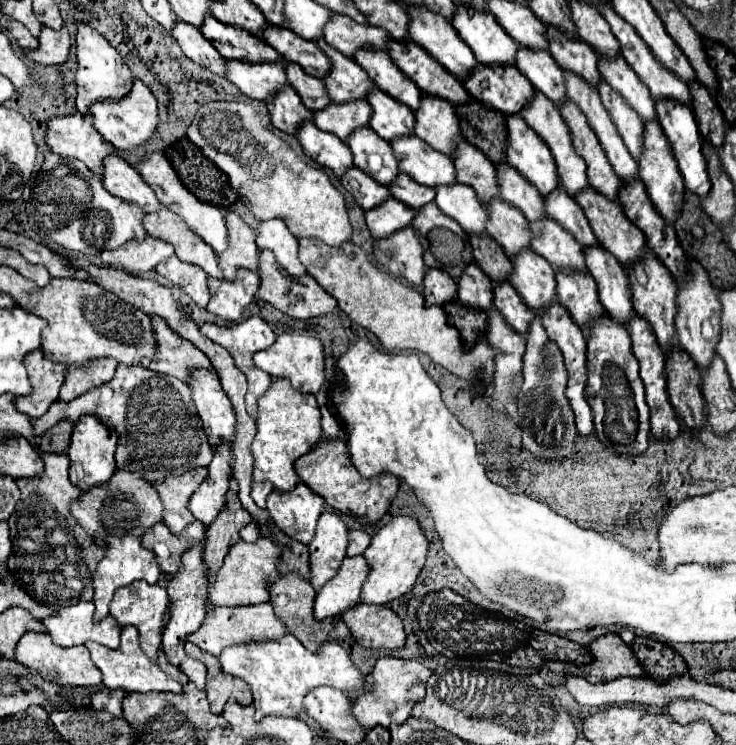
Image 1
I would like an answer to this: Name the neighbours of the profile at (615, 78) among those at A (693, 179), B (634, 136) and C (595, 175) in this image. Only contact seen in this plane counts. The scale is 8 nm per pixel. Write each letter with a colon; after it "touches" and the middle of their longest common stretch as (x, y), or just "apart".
A: touches (654, 110)
B: touches (624, 99)
C: apart

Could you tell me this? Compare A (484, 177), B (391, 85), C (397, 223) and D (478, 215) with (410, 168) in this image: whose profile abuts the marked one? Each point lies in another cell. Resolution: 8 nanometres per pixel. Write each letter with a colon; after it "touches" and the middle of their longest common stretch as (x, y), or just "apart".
A: touches (454, 169)
B: apart
C: apart
D: touches (445, 184)

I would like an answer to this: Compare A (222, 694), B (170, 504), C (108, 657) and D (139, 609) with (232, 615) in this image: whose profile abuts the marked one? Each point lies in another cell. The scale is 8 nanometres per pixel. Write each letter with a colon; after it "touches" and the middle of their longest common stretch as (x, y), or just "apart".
A: touches (202, 649)
B: apart
C: apart
D: apart

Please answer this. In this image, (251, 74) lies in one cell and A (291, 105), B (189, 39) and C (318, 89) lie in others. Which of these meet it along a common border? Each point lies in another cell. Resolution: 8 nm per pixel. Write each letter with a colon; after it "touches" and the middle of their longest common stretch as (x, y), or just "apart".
A: touches (277, 93)
B: touches (225, 67)
C: touches (285, 73)

